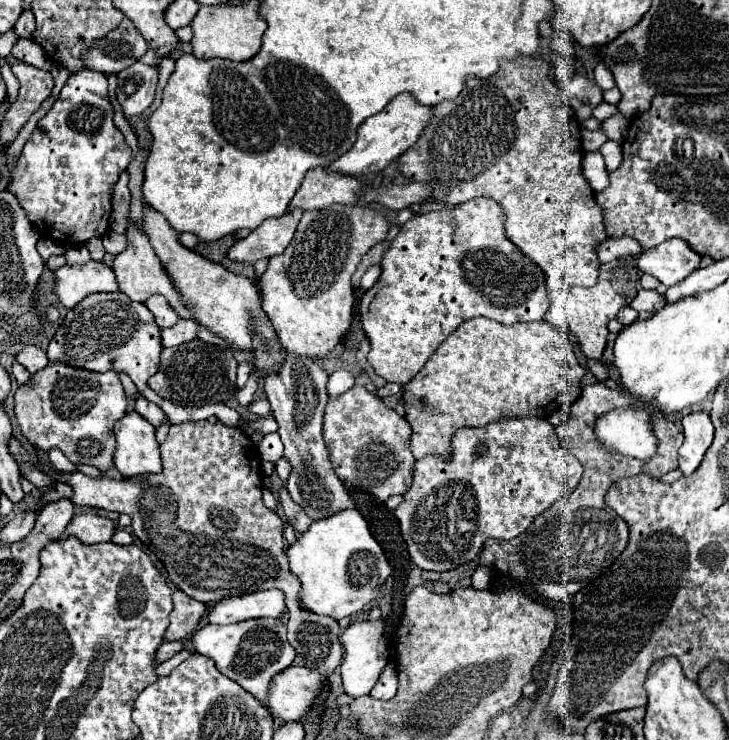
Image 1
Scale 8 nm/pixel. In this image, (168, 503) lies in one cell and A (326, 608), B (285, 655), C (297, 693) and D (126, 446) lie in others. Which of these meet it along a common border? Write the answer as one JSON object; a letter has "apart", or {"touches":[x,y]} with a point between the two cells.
{"A":{"touches":[299,590]},"B":{"touches":[288,640]},"C":{"touches":[318,671]},"D":{"touches":[152,472]}}

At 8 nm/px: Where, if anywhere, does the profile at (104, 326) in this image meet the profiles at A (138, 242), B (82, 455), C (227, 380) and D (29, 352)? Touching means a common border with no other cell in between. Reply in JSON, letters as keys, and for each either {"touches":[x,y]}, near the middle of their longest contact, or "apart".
{"A":{"touches":[130,297]},"B":{"touches":[84,368]},"C":{"touches":[154,373]},"D":{"touches":[48,356]}}

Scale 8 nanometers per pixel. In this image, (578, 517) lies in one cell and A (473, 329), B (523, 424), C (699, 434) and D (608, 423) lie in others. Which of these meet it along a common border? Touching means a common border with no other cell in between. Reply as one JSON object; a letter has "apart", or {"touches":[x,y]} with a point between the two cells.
{"A":{"touches":[577,397]},"B":{"touches":[553,503]},"C":{"touches":[680,448]},"D":{"touches":[618,452]}}

